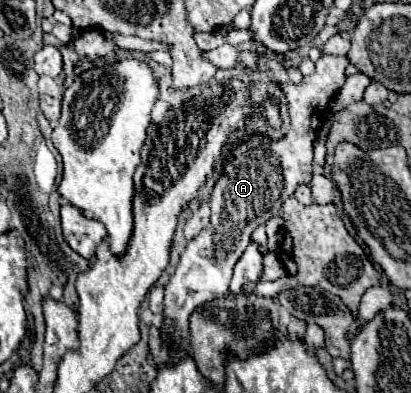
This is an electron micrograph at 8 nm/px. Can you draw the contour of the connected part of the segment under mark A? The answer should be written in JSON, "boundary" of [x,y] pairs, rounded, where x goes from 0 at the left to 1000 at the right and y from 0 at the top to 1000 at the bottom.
{"boundary":[[[786,137],[771,153],[771,178],[757,193],[742,193],[737,209],[727,219],[718,214],[684,214],[684,229],[693,234],[693,249],[703,260],[703,290],[708,290],[708,326],[698,336],[698,346],[679,361],[659,361],[645,346],[616,346],[601,361],[582,366],[567,382],[567,407],[547,417],[543,427],[543,448],[533,453],[533,463],[518,478],[513,494],[513,565],[509,575],[465,616],[455,616],[450,646],[440,651],[406,733],[401,733],[401,763],[397,763],[397,835],[392,835],[392,865],[406,875],[411,860],[426,860],[436,875],[445,875],[445,865],[455,865],[455,814],[465,804],[465,794],[484,779],[499,774],[509,763],[538,758],[552,738],[557,738],[557,718],[562,718],[562,697],[567,697],[567,677],[572,667],[586,656],[586,646],[596,641],[596,631],[611,616],[611,590],[630,575],[645,570],[659,550],[669,550],[689,514],[713,499],[718,478],[732,468],[752,468],[757,463],[757,422],[762,422],[762,356],[771,346],[771,331],[781,326],[781,310],[791,300],[791,290],[800,285],[800,260],[805,244],[815,244],[815,234],[825,234],[825,224],[839,209],[839,173],[849,168],[844,142],[796,142]]]}

